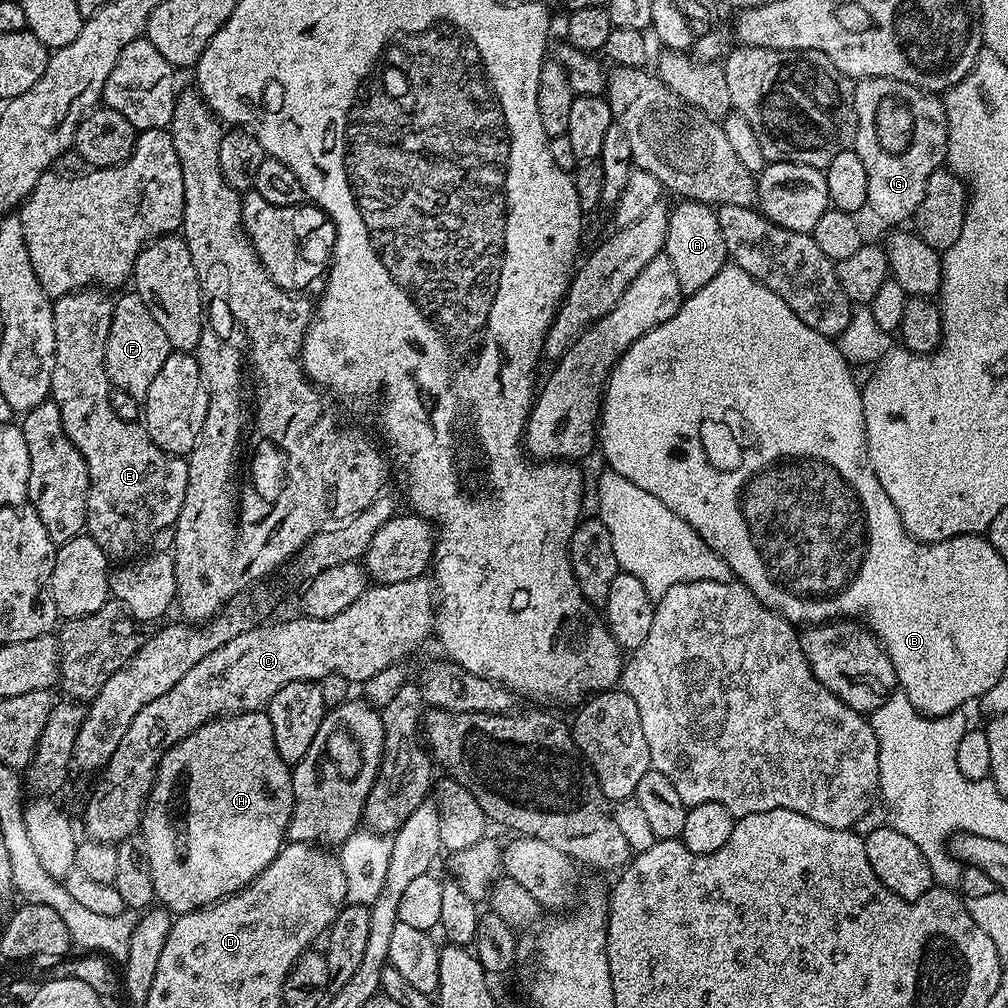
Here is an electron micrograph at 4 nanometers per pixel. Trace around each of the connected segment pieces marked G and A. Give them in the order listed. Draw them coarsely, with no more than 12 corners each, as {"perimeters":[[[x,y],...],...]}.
{"perimeters":[[[855,81],[867,211],[911,221],[945,163],[939,95]],[[681,199],[663,255],[689,297],[730,259],[717,213]]]}

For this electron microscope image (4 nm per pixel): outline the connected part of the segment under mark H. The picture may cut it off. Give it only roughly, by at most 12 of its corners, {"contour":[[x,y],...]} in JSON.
{"contour":[[267,711],[167,749],[138,836],[183,914],[284,847],[292,773]]}

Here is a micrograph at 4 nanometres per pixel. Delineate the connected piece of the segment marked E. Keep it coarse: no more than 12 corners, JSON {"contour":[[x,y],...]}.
{"contour":[[55,297],[50,399],[86,462],[87,535],[175,525],[188,462],[110,406],[113,297]]}

